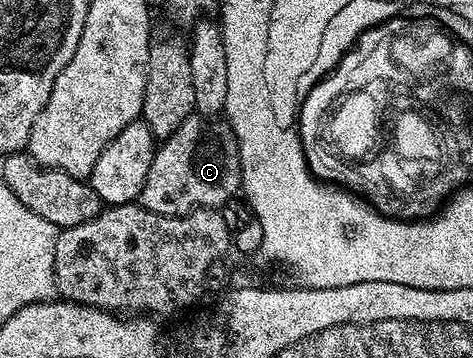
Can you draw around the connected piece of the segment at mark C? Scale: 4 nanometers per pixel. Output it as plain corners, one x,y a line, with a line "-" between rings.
198,115
185,119
173,135
162,138
155,160
138,199
138,204
149,211
166,217
184,217
195,209
226,206
240,196
243,168
239,141
226,120

